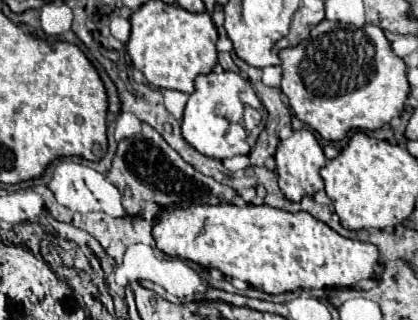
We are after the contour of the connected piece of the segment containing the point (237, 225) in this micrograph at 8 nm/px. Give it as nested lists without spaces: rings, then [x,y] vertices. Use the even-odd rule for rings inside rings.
[[[173,203],[171,207],[163,207],[161,213],[157,215],[157,221],[153,225],[153,239],[157,243],[157,249],[163,251],[169,257],[179,257],[179,259],[187,259],[193,261],[205,269],[219,269],[225,277],[235,277],[241,281],[247,281],[251,287],[271,293],[271,295],[281,295],[285,291],[297,291],[297,289],[323,289],[323,287],[351,287],[355,283],[359,283],[361,279],[369,279],[375,273],[375,267],[379,263],[379,251],[375,245],[371,243],[361,243],[361,241],[353,241],[353,239],[345,239],[341,235],[337,235],[335,231],[331,231],[331,227],[327,227],[325,223],[319,223],[319,219],[315,219],[309,213],[287,213],[269,205],[247,205],[247,207],[237,207],[233,203],[221,203],[221,205],[193,205],[193,203]]]

